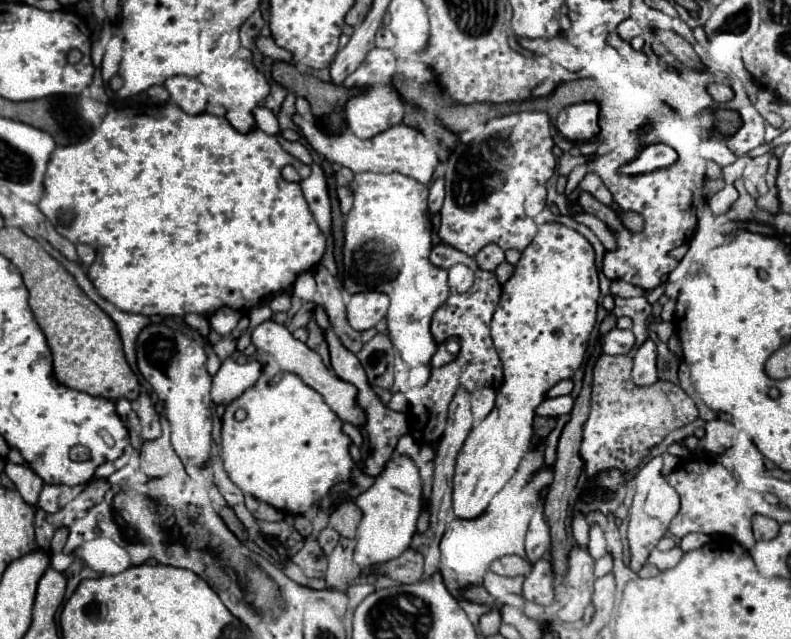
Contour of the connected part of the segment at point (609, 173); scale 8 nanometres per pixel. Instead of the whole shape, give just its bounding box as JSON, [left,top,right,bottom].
[564,151,704,289]

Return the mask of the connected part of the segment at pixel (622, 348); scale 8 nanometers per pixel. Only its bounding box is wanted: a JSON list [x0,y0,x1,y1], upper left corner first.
[604,329,634,355]

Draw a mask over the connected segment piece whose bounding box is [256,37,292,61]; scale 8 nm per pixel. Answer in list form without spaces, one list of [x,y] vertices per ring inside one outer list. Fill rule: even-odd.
[[[256,37],[256,47],[266,57],[272,57],[278,61],[290,61],[292,59],[292,55],[288,51],[284,51],[282,47],[278,47],[270,37]]]

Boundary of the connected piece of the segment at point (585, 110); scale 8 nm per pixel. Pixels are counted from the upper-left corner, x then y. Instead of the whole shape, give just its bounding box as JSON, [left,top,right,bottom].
[556,101,600,141]

